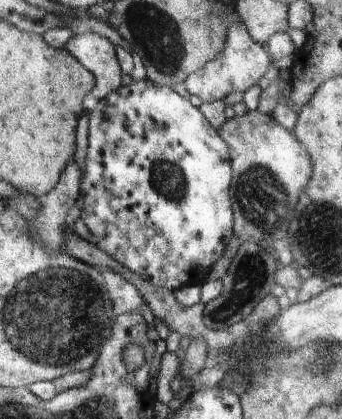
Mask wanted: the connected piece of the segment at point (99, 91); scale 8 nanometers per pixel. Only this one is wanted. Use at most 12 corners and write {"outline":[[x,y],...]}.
{"outline":[[97,33],[64,48],[96,78],[101,100],[121,86],[115,45]]}

